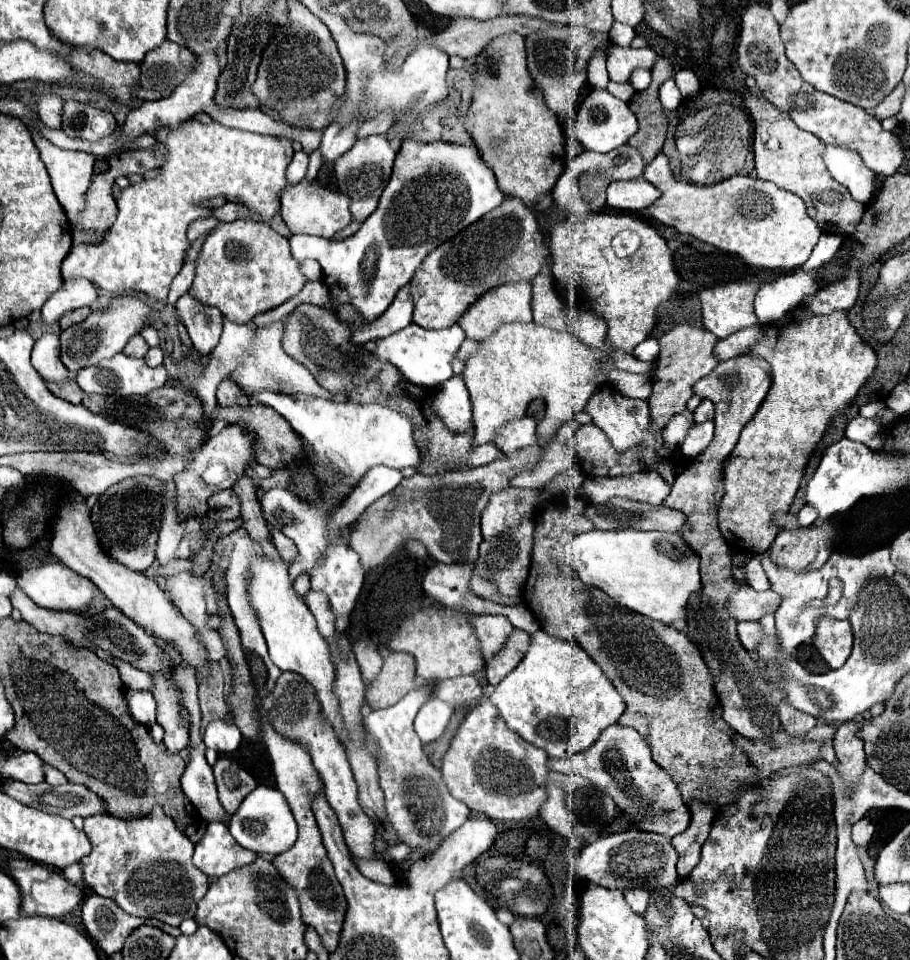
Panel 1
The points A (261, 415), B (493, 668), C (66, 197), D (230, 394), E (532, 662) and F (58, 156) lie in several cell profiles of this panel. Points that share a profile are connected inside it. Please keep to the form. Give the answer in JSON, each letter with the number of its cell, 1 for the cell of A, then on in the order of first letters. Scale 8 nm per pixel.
{"A":1,"B":2,"C":3,"D":4,"E":5,"F":3}

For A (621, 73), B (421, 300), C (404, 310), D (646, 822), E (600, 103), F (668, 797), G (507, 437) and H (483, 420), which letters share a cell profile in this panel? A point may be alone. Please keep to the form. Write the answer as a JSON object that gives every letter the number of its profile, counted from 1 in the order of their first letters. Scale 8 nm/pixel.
{"A":1,"B":2,"C":3,"D":4,"E":5,"F":4,"G":6,"H":7}

